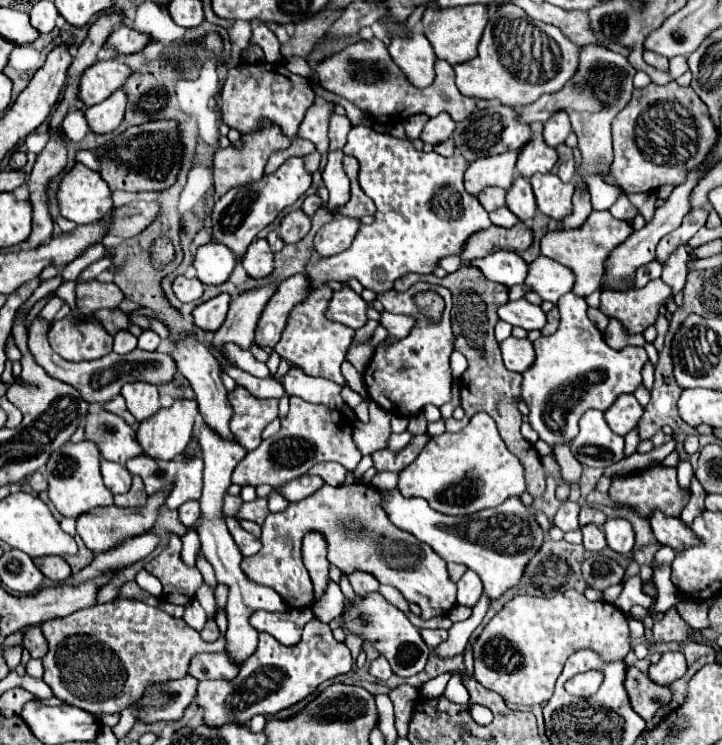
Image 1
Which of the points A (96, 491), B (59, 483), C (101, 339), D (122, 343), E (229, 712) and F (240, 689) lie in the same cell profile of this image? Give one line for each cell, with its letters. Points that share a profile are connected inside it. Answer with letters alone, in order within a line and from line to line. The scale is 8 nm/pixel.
A B
C
D
E F

